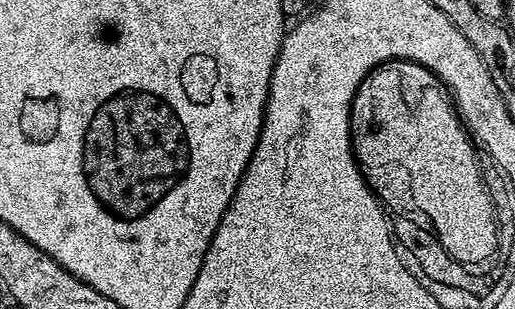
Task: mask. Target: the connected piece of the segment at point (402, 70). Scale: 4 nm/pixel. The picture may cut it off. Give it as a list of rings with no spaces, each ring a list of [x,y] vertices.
[[[391,60],[374,68],[368,76],[363,78],[363,82],[357,87],[356,94],[353,95],[353,104],[349,108],[349,142],[353,150],[353,159],[357,161],[357,167],[361,169],[365,183],[372,188],[373,195],[393,216],[412,218],[416,225],[421,224],[428,235],[438,241],[447,256],[456,260],[460,266],[464,266],[466,269],[468,269],[467,267],[485,268],[491,264],[492,255],[497,246],[494,243],[494,233],[499,229],[497,212],[493,209],[493,200],[489,197],[488,190],[485,189],[484,178],[481,177],[481,164],[477,161],[478,149],[458,116],[449,89],[442,84],[436,74],[423,65],[415,64],[409,60]]]

